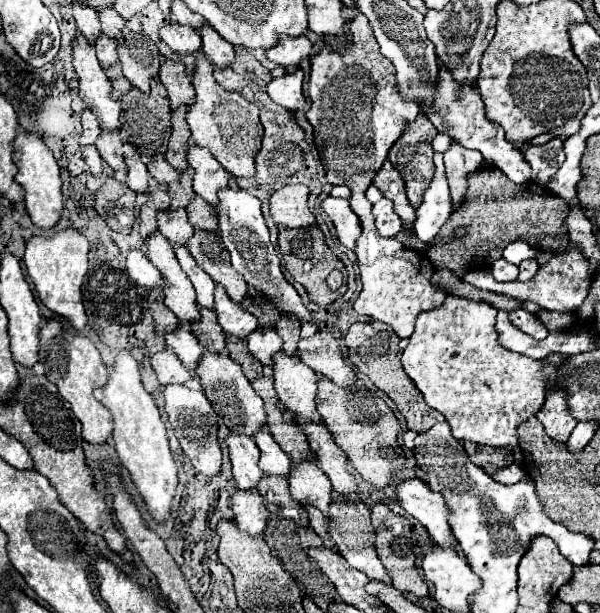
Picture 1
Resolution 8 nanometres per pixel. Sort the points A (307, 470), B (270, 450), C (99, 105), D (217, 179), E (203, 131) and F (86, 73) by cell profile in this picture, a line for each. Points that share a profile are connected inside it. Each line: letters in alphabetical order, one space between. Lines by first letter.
A
B
C F
D
E

